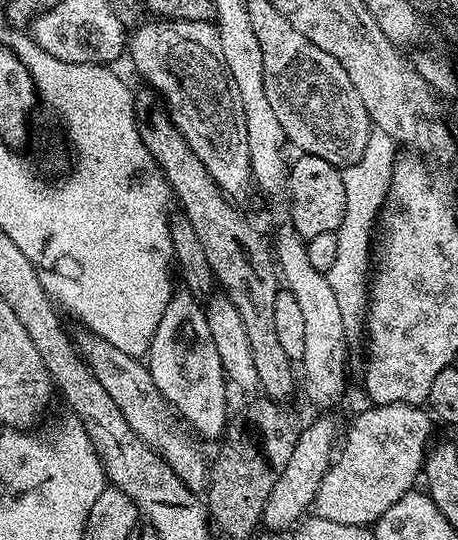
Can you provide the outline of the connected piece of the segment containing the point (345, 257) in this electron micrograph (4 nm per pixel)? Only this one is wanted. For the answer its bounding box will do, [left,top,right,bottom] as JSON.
[328,129,399,335]

